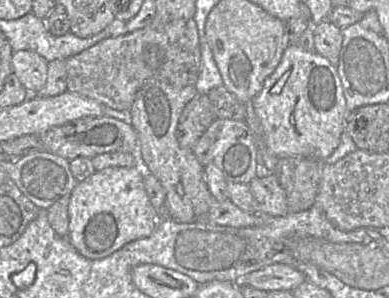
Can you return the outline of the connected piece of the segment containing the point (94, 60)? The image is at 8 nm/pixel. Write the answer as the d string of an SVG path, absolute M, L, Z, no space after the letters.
M193 17L175 19L163 27L146 26L125 35L105 38L66 58L65 62L68 91L129 112L137 92L150 78L159 78L175 87L196 83L201 72L197 24Z

